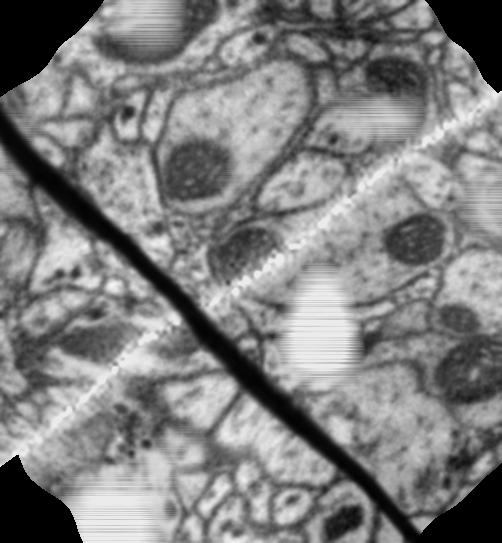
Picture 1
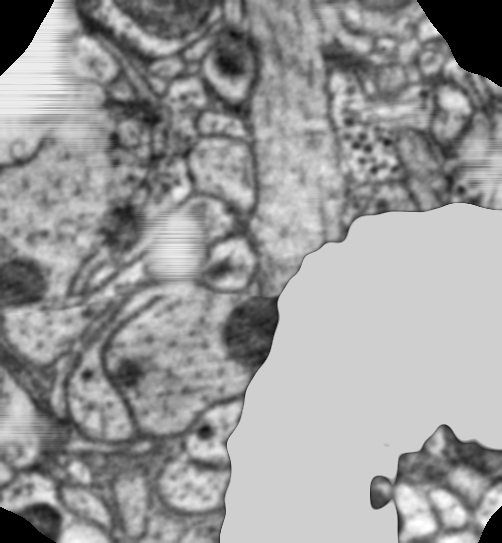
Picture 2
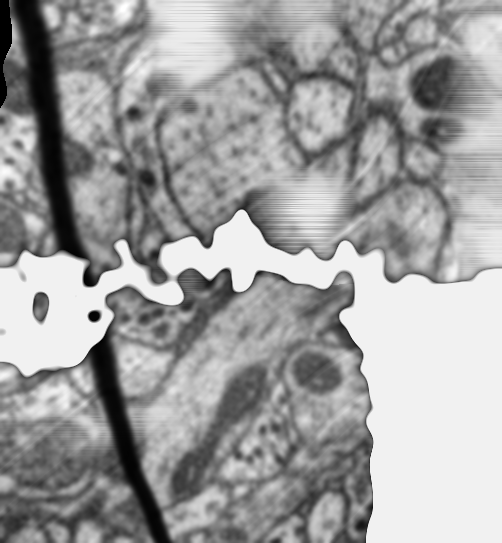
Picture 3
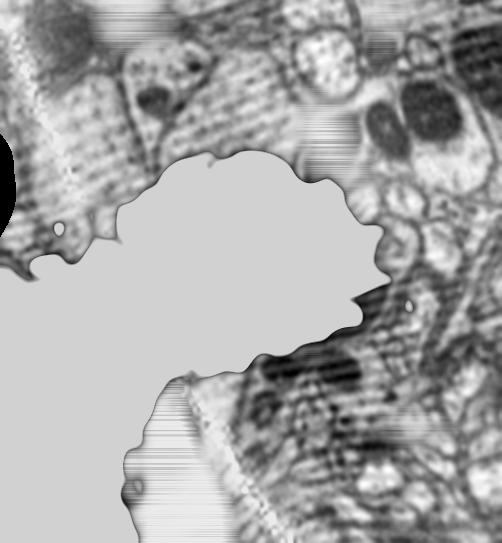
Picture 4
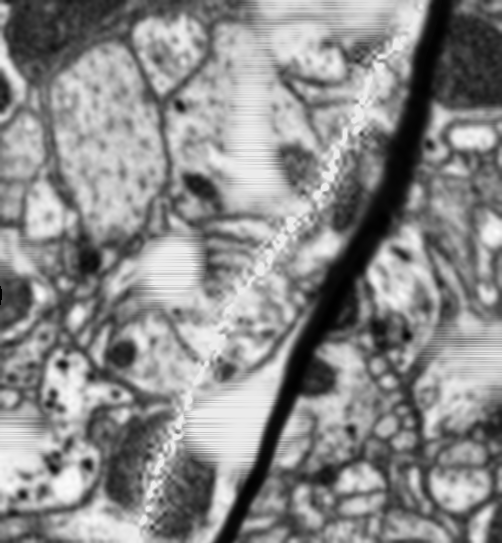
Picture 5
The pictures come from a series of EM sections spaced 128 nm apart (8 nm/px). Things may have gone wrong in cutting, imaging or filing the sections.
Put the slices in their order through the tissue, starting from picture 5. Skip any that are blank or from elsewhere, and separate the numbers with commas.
5, 4, 3, 2, 1

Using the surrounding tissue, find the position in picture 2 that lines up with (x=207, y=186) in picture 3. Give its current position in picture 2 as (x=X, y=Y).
(x=183, y=324)

